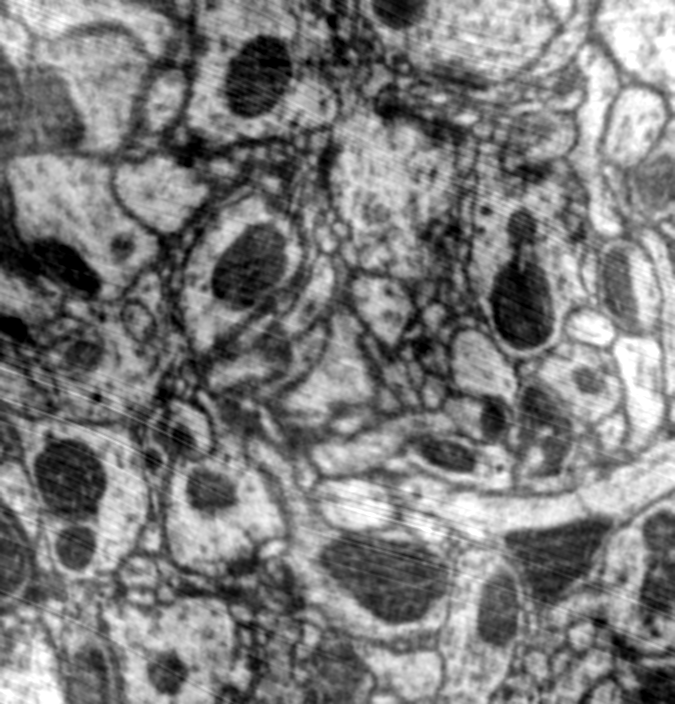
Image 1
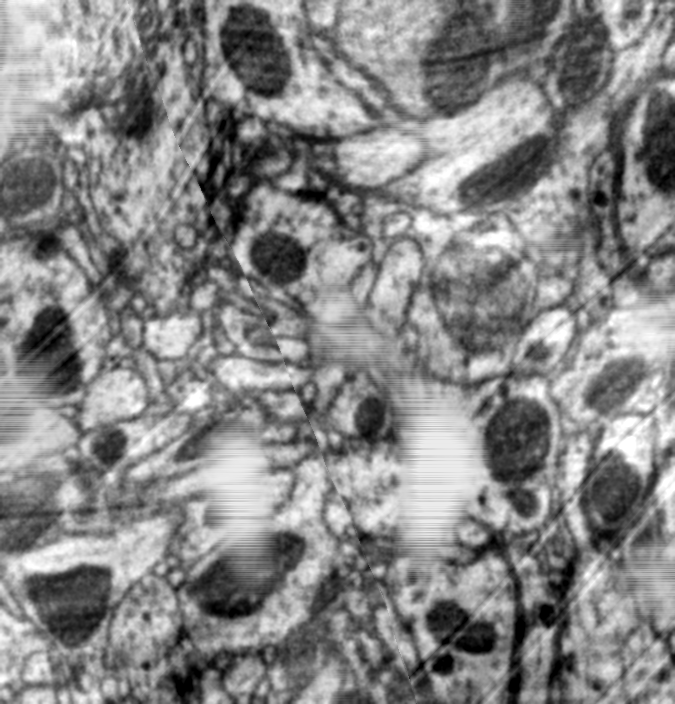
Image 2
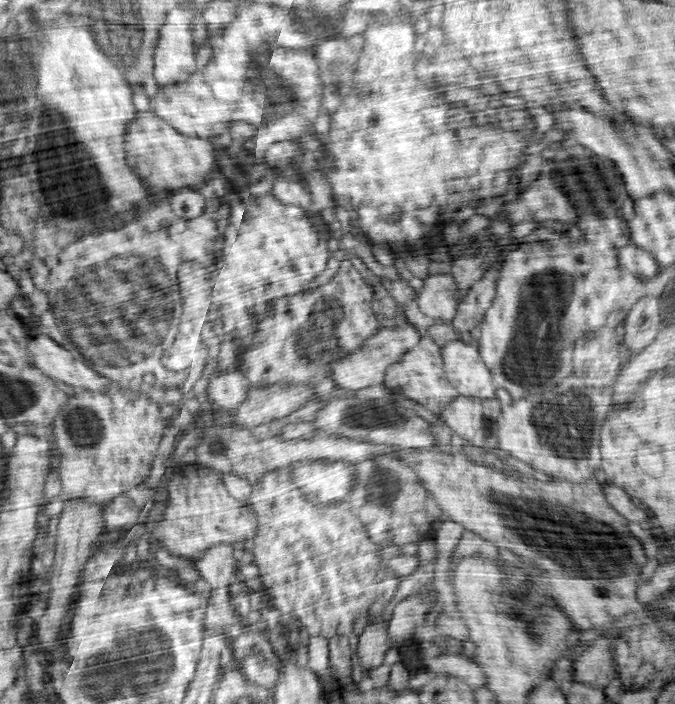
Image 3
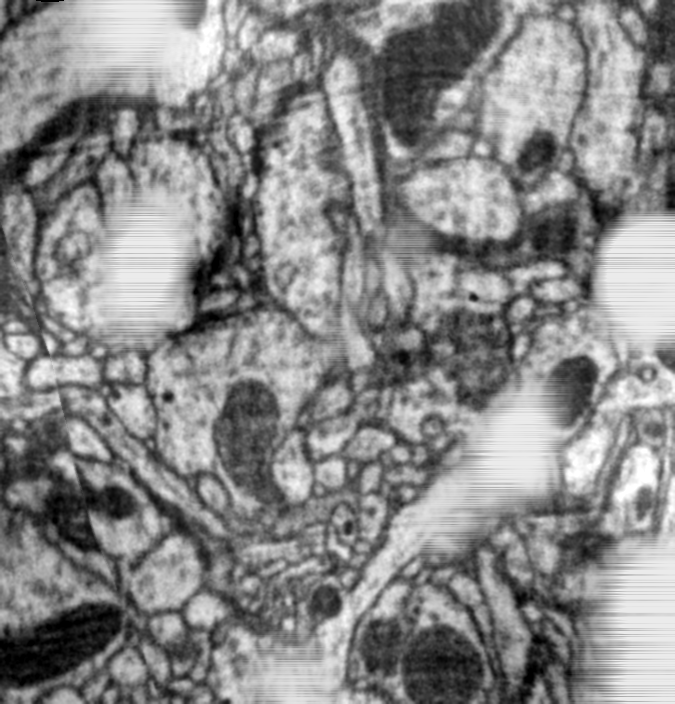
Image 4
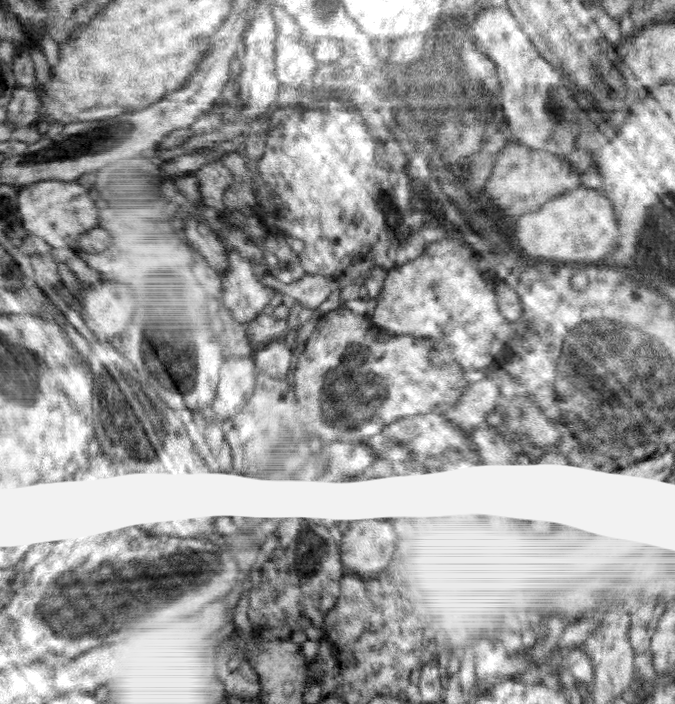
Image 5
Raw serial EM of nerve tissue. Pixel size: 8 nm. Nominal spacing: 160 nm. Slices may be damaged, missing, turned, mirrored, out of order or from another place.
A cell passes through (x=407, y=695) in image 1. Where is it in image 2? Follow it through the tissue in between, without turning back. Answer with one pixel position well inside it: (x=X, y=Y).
(x=248, y=670)

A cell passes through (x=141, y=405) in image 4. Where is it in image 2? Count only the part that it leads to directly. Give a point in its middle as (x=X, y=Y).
(x=116, y=397)

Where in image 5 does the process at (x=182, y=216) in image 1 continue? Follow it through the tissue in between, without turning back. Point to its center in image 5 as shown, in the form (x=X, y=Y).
(x=582, y=226)

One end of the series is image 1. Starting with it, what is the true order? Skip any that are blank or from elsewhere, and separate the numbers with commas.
1, 2, 3, 5, 4

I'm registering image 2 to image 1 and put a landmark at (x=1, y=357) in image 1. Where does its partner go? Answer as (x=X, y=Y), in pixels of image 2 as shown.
(x=567, y=285)

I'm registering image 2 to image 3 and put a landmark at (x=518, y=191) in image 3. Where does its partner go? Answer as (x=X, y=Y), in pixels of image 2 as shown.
(x=87, y=204)

